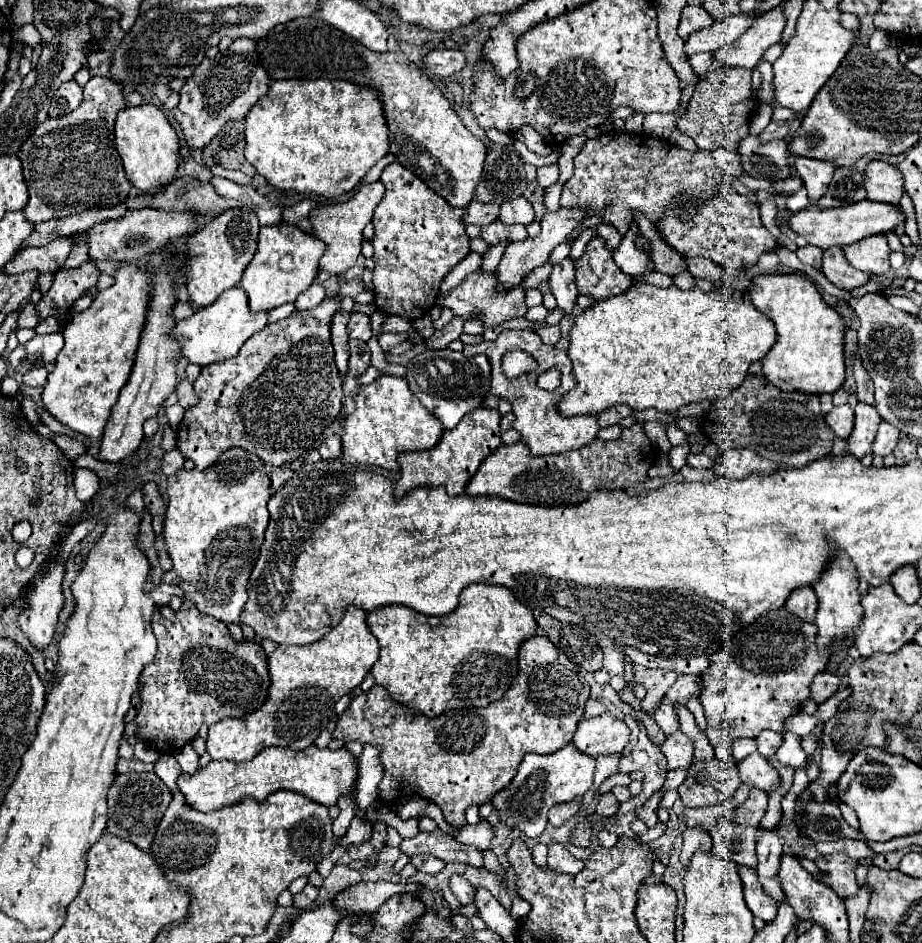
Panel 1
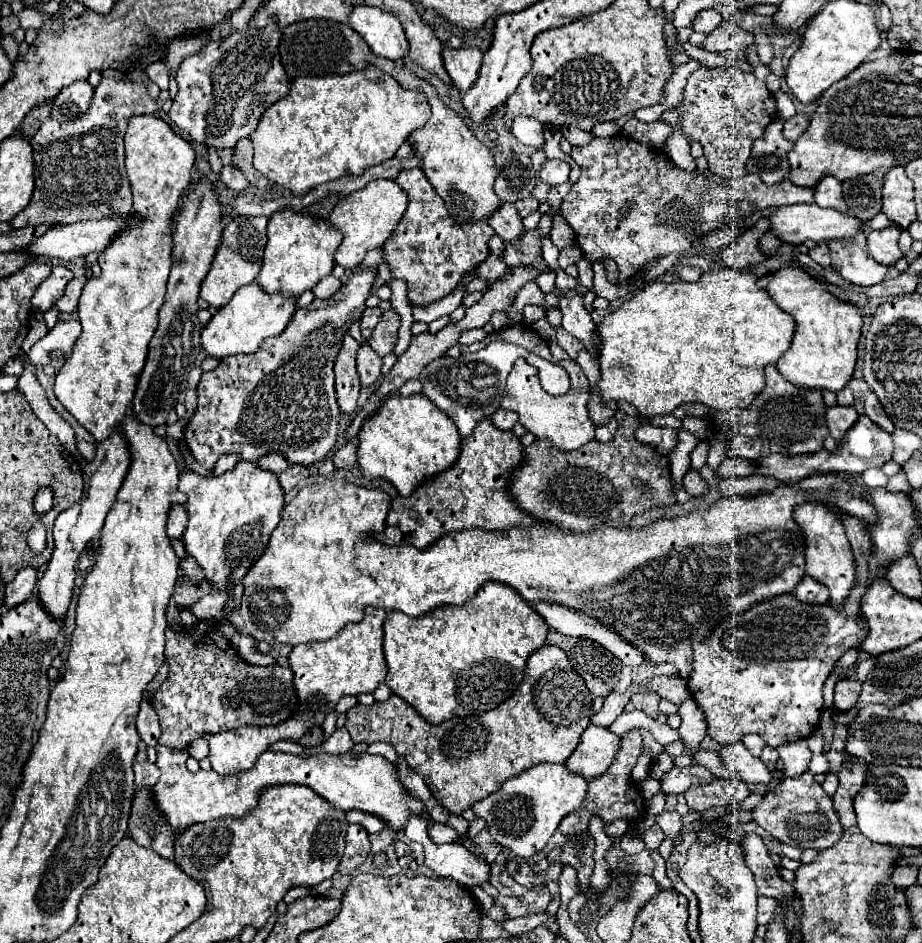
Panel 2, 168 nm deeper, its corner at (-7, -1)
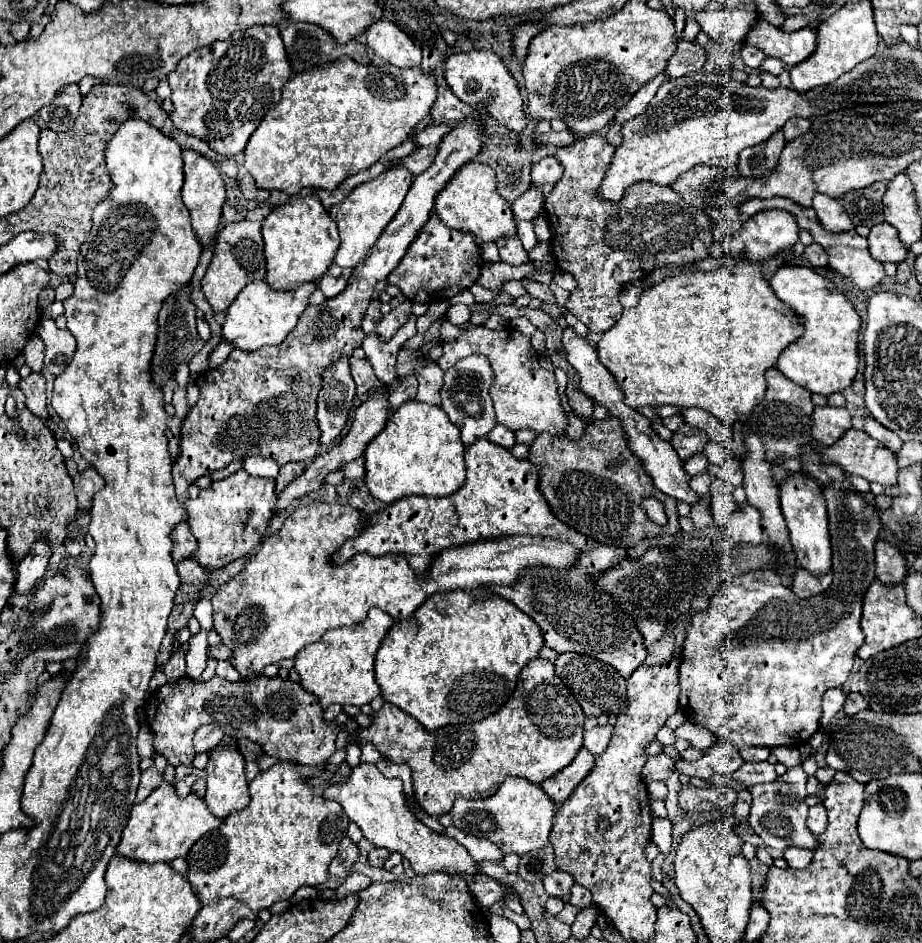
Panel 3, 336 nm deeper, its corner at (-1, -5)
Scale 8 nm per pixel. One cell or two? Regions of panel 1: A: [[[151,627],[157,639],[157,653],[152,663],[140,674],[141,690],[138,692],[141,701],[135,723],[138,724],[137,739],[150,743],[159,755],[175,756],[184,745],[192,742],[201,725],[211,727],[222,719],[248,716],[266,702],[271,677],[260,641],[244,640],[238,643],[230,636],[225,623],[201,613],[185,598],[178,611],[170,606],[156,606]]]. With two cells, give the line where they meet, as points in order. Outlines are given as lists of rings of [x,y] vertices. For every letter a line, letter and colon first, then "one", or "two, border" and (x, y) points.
A: one

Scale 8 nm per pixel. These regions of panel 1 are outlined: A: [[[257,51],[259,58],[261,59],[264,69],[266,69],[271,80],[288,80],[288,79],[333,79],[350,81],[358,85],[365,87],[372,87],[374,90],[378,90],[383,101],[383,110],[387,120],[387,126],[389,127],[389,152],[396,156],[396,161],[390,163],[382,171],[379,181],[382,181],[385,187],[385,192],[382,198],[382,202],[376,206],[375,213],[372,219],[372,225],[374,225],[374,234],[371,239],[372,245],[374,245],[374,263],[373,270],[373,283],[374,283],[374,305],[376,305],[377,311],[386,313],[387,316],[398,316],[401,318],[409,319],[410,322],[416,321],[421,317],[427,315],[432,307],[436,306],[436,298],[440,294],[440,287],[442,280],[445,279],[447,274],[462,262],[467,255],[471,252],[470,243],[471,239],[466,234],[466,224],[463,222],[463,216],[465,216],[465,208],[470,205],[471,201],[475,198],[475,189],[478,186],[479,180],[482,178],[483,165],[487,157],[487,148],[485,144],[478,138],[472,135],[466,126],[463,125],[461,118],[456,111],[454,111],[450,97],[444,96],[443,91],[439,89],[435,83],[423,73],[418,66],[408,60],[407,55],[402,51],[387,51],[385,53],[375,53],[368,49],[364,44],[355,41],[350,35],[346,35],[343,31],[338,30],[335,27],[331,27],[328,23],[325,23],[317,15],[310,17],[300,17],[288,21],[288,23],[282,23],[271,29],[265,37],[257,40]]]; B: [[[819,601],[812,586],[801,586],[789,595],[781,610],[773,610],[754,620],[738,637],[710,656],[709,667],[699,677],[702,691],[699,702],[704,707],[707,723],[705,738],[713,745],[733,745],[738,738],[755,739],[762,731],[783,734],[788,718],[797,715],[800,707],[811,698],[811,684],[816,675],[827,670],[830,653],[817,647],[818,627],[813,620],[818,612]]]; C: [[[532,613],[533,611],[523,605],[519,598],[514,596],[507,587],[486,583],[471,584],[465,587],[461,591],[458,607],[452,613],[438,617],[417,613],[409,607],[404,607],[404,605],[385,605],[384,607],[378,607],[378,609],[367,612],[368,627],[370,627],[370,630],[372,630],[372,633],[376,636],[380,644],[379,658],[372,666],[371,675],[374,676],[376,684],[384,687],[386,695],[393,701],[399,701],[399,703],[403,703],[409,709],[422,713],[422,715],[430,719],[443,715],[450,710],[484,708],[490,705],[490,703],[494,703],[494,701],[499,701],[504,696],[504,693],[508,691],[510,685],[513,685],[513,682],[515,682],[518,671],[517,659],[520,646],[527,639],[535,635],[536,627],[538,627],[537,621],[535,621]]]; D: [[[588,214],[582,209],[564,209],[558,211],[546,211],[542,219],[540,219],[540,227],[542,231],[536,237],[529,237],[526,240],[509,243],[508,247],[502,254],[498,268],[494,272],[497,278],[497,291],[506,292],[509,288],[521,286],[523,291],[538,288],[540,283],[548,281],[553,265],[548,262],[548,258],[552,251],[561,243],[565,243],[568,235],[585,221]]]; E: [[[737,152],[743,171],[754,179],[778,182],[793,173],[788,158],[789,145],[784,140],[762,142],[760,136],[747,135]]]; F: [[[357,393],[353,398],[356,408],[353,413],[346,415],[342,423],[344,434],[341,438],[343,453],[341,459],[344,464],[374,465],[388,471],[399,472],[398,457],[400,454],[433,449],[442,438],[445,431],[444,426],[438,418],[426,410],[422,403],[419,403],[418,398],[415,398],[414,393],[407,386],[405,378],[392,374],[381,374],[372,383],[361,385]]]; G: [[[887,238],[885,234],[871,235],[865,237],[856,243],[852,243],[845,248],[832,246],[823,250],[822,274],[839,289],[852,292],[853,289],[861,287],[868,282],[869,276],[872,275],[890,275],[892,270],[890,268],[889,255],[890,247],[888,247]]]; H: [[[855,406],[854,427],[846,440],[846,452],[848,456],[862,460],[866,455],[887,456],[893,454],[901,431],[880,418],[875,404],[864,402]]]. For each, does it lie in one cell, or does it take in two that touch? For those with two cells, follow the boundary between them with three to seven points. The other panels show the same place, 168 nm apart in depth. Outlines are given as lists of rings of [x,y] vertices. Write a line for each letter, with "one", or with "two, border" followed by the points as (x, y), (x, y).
A: two, border (395, 162), (400, 162), (407, 169), (411, 170), (451, 206), (464, 209)
B: two, border (784, 607), (800, 618), (812, 621)
C: one
D: two, border (547, 262), (534, 269), (520, 283), (521, 285)
E: one
F: one
G: two, border (843, 248), (845, 257), (856, 268), (871, 273)
H: two, border (883, 420), (877, 426), (872, 444), (873, 452)

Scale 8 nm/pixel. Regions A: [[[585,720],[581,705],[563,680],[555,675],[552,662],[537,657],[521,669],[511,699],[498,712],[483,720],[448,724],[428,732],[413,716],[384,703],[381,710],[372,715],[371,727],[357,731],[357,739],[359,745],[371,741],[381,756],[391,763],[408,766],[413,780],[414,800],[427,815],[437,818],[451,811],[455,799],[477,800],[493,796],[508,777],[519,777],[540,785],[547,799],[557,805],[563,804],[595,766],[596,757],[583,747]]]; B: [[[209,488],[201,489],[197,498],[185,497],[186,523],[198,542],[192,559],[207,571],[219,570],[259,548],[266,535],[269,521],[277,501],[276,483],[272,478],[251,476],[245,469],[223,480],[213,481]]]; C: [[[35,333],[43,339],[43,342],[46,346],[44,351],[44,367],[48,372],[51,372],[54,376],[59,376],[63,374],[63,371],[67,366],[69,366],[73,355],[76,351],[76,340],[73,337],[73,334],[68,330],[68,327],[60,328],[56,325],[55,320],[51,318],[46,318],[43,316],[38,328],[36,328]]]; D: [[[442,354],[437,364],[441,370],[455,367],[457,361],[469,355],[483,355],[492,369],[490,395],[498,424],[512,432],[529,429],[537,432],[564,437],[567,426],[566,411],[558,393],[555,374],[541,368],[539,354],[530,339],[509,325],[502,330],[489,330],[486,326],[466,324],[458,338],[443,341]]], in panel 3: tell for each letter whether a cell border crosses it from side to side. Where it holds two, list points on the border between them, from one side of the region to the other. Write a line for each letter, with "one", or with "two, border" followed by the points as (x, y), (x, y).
A: two, border (582, 746), (567, 765), (539, 784)
B: one
C: one
D: one

